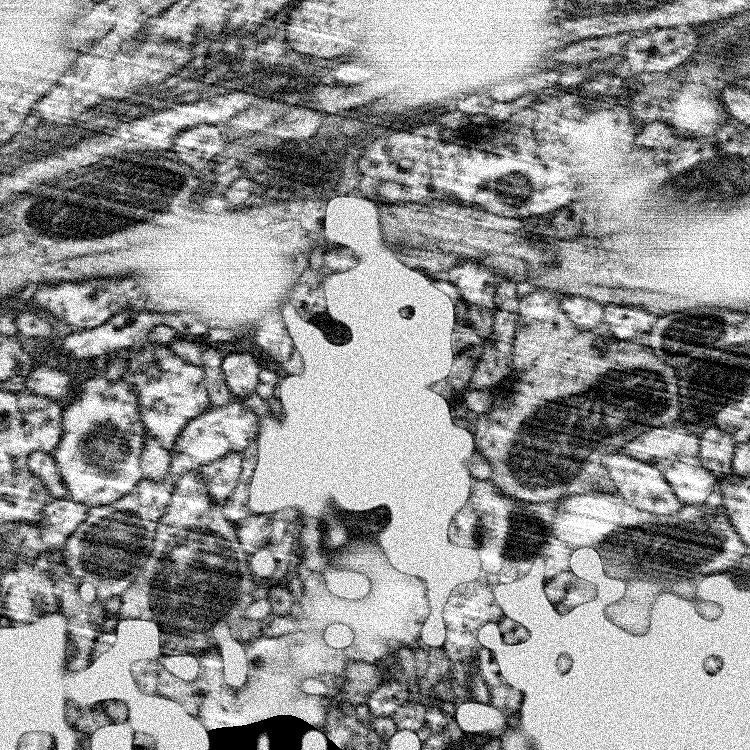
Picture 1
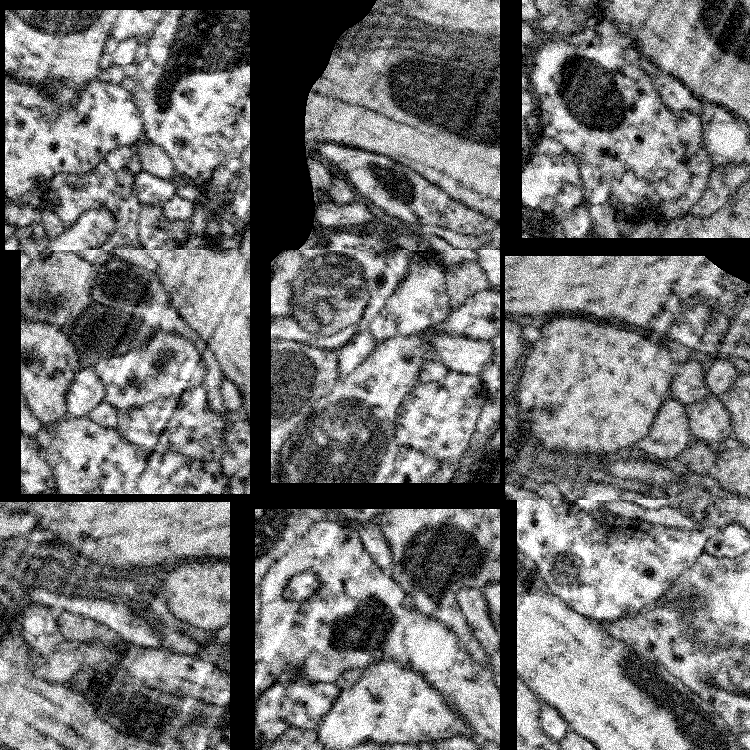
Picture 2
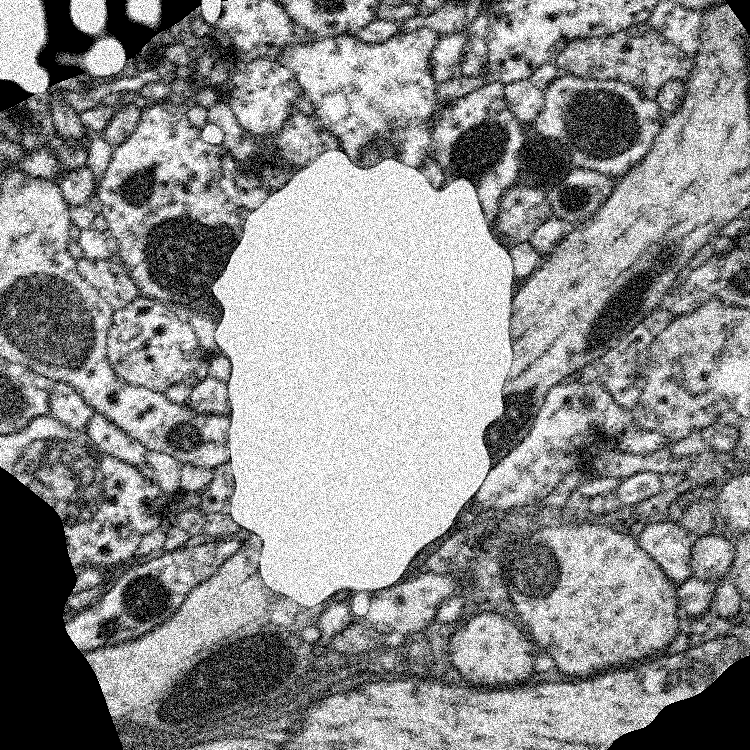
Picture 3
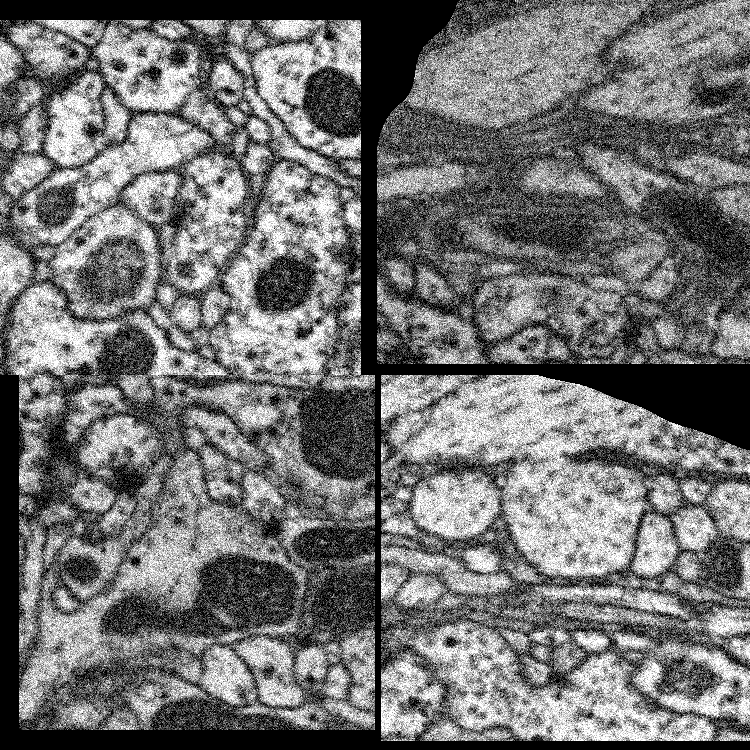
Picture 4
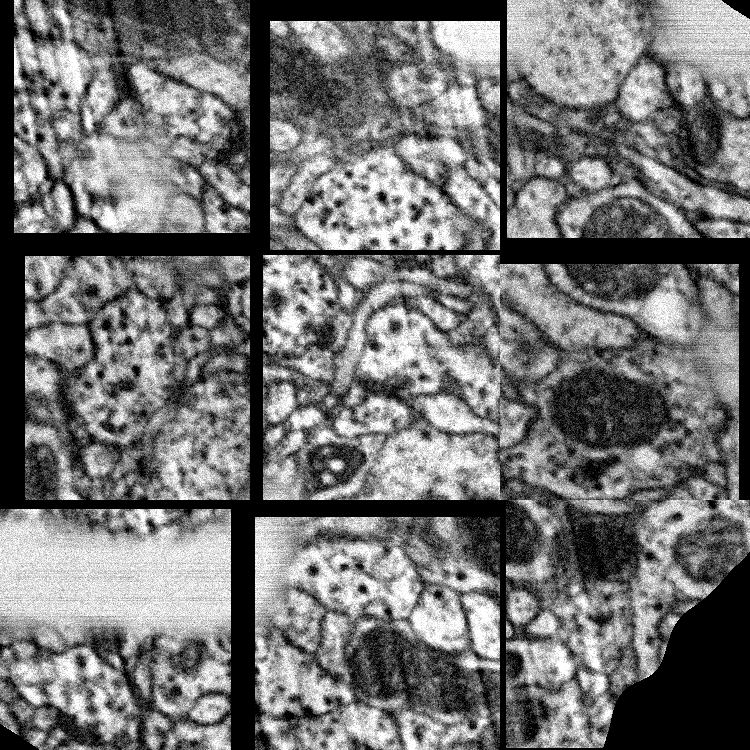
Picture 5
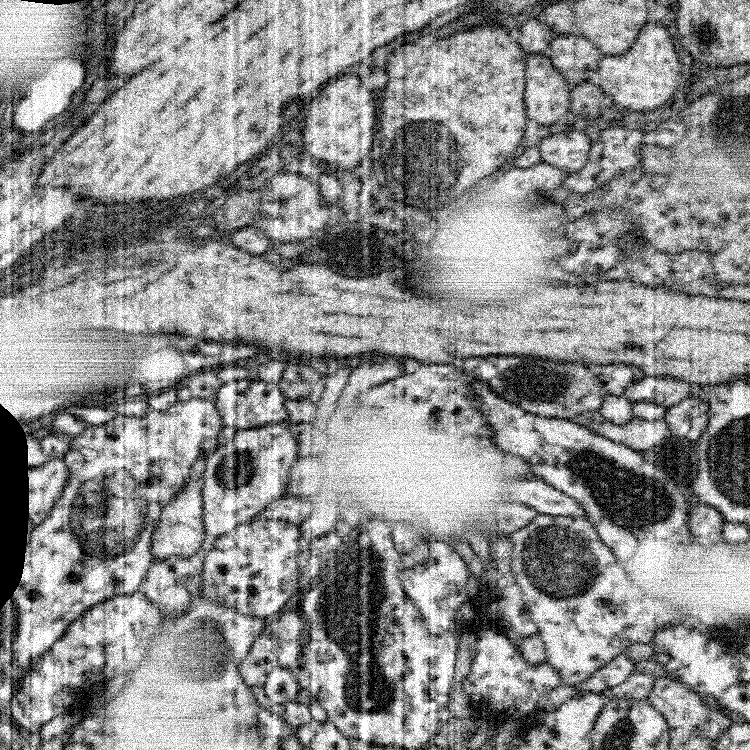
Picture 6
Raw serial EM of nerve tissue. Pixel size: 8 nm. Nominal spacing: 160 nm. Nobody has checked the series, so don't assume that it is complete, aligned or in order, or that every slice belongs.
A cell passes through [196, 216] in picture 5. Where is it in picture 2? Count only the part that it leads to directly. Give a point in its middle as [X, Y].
[42, 15]

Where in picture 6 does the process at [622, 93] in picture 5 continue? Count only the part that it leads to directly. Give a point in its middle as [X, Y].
[549, 95]

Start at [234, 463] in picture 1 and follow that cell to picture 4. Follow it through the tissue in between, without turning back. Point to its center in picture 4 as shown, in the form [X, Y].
[155, 196]

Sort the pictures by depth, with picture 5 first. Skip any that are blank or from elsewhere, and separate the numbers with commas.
5, 4, 1, 2, 3, 6

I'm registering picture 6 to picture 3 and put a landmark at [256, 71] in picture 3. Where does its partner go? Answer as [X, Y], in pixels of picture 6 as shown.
[520, 715]

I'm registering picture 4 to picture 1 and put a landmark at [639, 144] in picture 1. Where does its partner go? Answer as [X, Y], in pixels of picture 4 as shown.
[702, 736]

